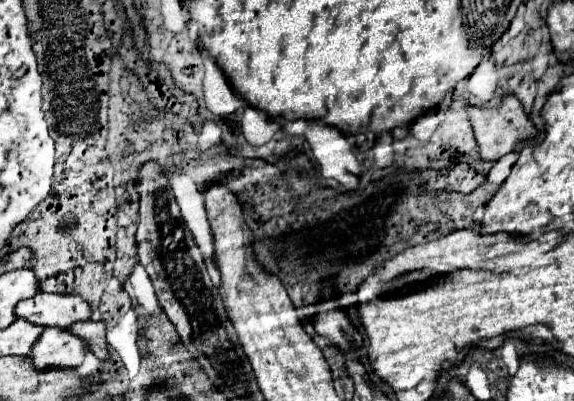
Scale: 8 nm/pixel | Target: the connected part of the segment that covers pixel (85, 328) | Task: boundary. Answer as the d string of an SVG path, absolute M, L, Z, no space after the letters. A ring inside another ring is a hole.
M88 319L82 323L74 323L74 327L70 327L70 331L74 331L76 335L82 335L88 341L90 351L98 357L98 359L108 359L108 351L106 351L106 321L98 319Z

